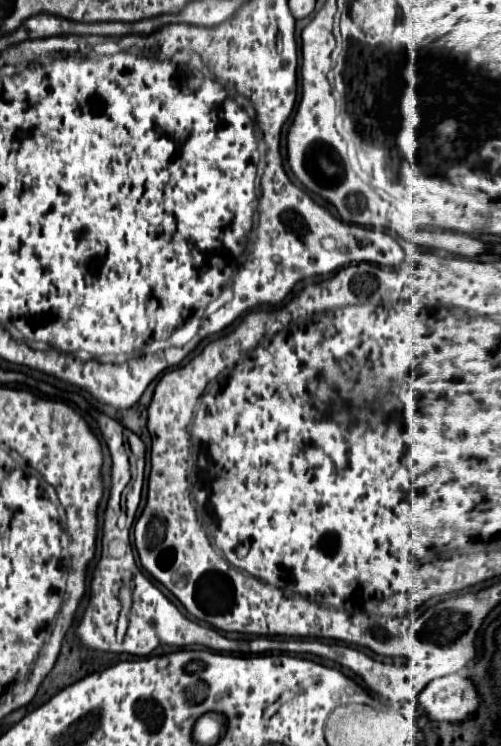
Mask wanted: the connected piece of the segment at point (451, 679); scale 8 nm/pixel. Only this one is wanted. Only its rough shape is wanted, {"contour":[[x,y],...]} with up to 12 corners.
{"contour":[[470,676],[432,680],[420,706],[438,722],[460,724],[482,708]]}

